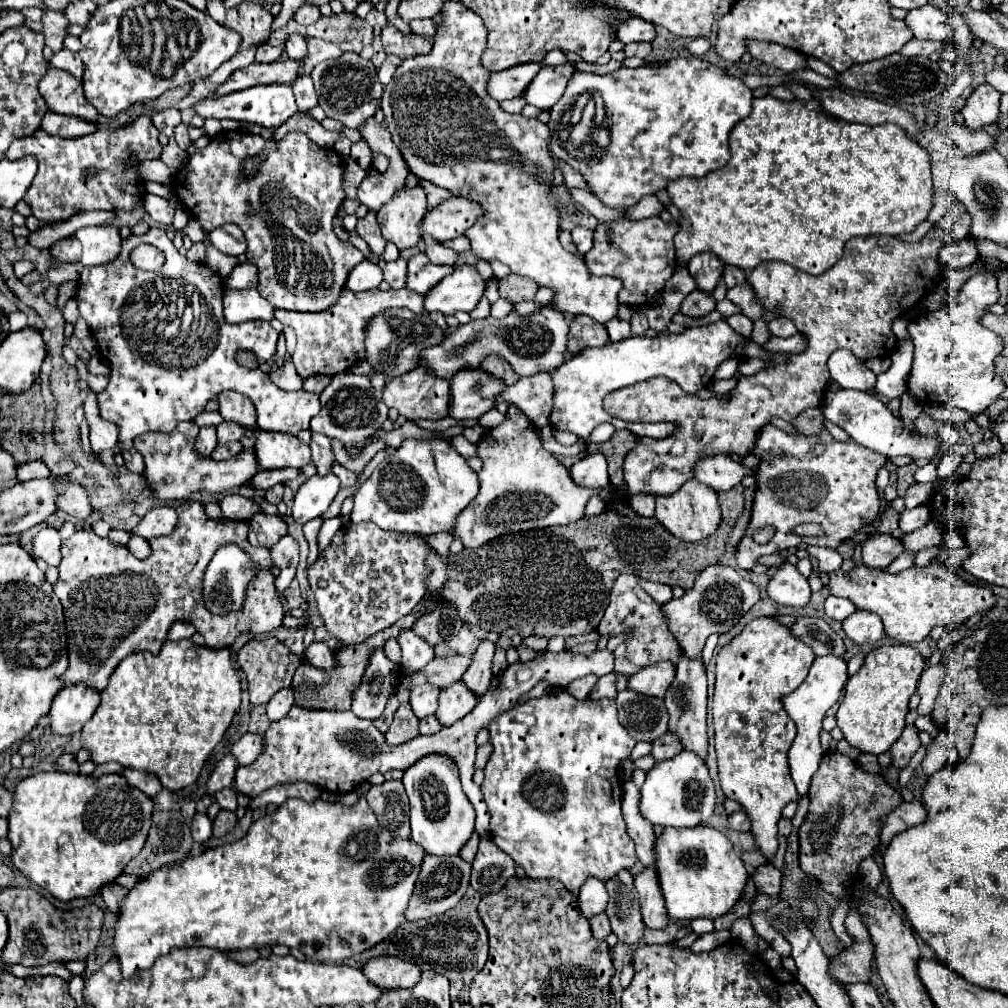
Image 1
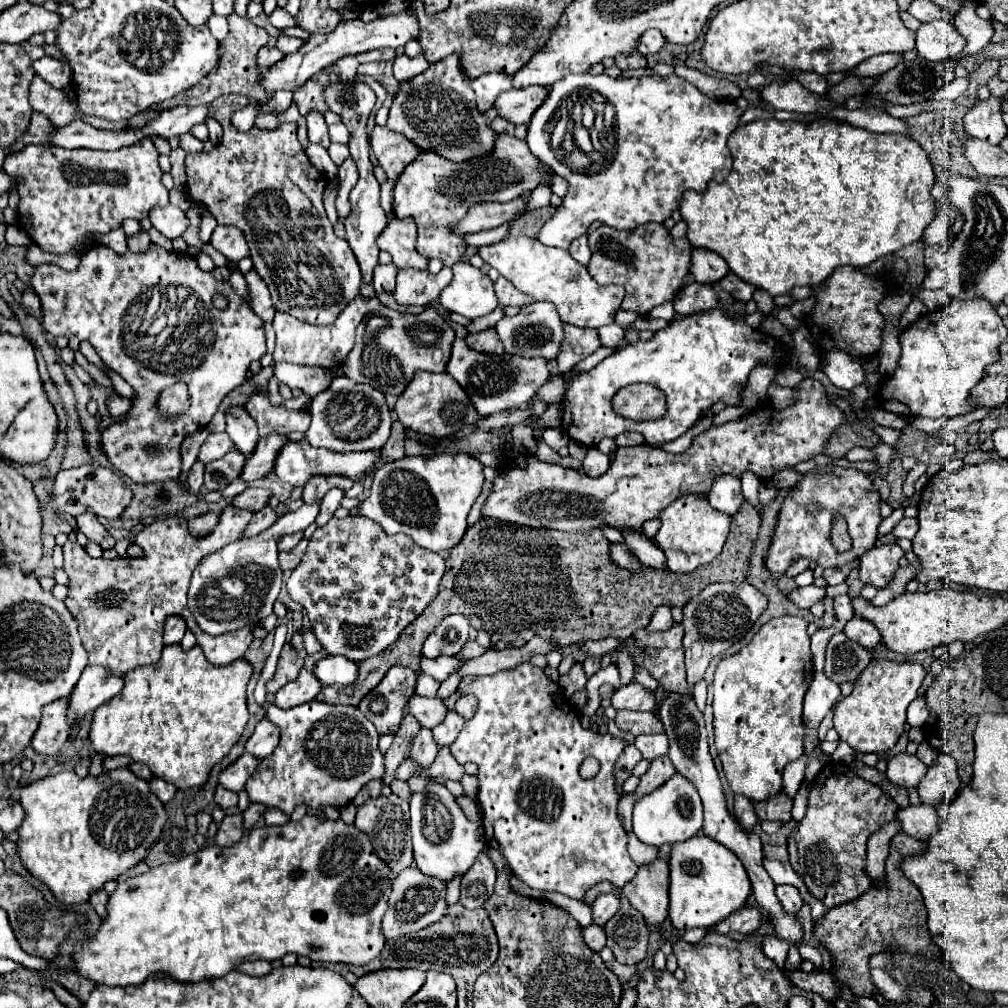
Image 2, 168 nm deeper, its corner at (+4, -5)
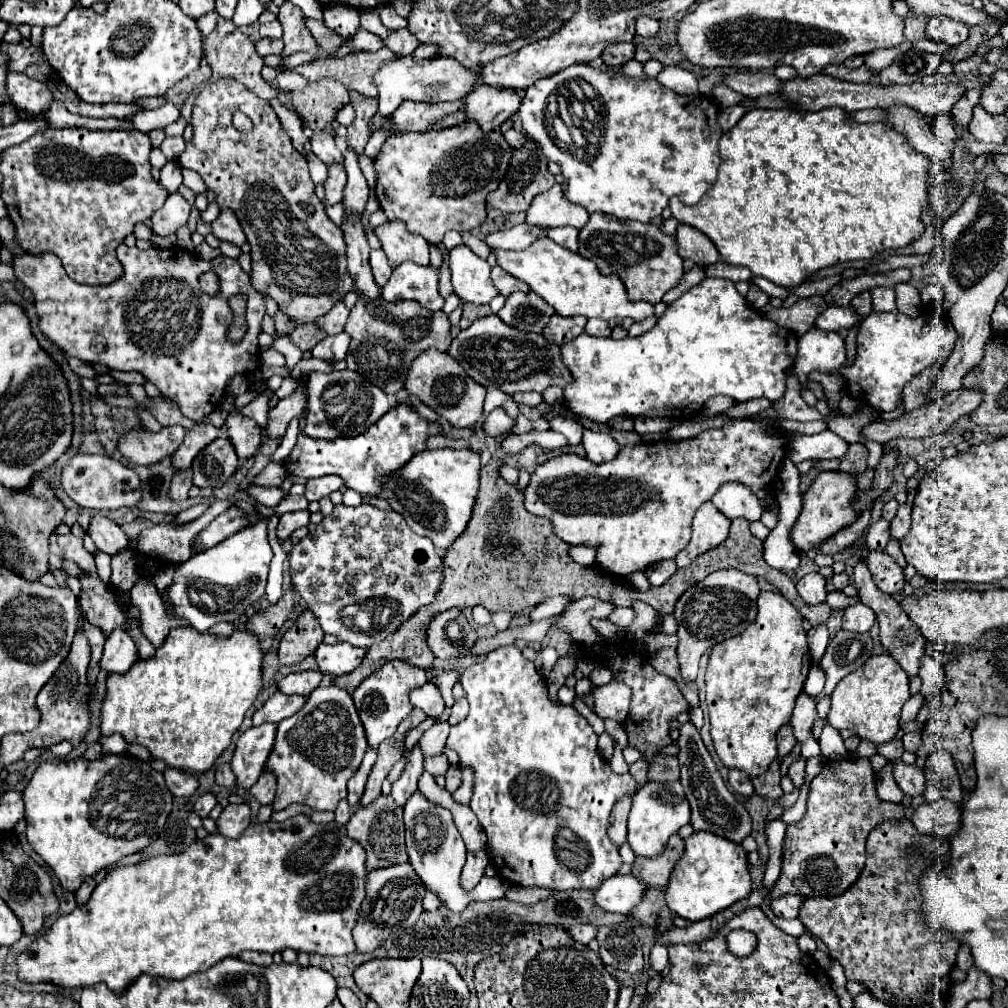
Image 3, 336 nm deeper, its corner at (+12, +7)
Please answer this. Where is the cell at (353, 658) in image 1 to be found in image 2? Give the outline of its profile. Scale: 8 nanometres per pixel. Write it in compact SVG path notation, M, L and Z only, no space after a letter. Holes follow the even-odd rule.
M745 501L745 507L731 517L729 539L713 563L707 563L689 575L651 567L645 569L645 575L635 575L609 561L611 543L601 529L577 535L523 527L489 517L479 519L467 529L463 541L449 551L439 593L423 615L401 633L397 643L389 645L381 655L359 663L357 683L323 687L317 701L357 707L361 699L381 683L393 665L409 667L419 673L423 641L447 615L453 613L465 615L473 629L485 629L497 639L511 637L523 629L533 629L537 635L557 635L557 643L561 645L603 639L607 635L629 639L633 631L651 621L659 605L685 607L689 599L699 595L709 583L745 581L749 573L749 557L759 535L759 523L761 519L755 507ZM569 627L573 627L573 635L565 635Z

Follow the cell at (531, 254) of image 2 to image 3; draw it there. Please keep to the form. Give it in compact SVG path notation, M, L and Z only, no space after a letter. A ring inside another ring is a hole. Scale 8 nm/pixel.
M549 237L537 239L529 249L523 251L493 251L497 257L497 265L509 275L521 279L535 291L539 297L543 297L559 315L573 317L601 317L601 319L625 319L631 317L633 321L641 321L649 315L653 315L653 305L649 303L631 303L627 301L625 285L617 275L601 275L593 261L583 259L579 253L573 253L557 243L553 243Z

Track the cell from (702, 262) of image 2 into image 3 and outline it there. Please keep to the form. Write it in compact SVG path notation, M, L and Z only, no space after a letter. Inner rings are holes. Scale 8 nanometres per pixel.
M679 225L675 239L677 239L677 245L679 245L679 255L683 259L691 259L693 263L703 265L703 267L719 261L717 247L713 247L709 237L703 235L701 231L697 231L689 225Z

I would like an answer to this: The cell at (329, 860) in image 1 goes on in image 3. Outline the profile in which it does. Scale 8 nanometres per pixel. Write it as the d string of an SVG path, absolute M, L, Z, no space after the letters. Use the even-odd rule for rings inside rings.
M303 813L277 823L277 821L265 821L251 825L243 831L241 837L237 839L227 839L221 837L219 833L207 835L205 839L197 839L191 843L191 847L183 853L177 855L161 855L161 857L151 857L145 861L139 861L135 865L125 865L125 867L115 867L105 875L105 879L93 889L93 897L83 905L77 907L73 913L59 917L51 929L47 931L45 937L37 937L19 957L19 977L29 983L39 983L39 981L51 981L61 987L89 987L99 981L107 983L109 989L121 993L131 981L135 981L141 973L165 977L165 979L185 979L191 973L197 971L207 971L213 967L217 961L225 957L237 957L243 951L263 951L263 953L275 953L285 947L291 947L295 951L305 951L305 953L319 953L319 955L351 955L357 951L353 943L353 927L357 925L357 911L361 909L361 903L365 901L365 887L367 887L367 865L365 865L365 849L355 841L349 839L349 835L335 823L313 823L309 817Z

